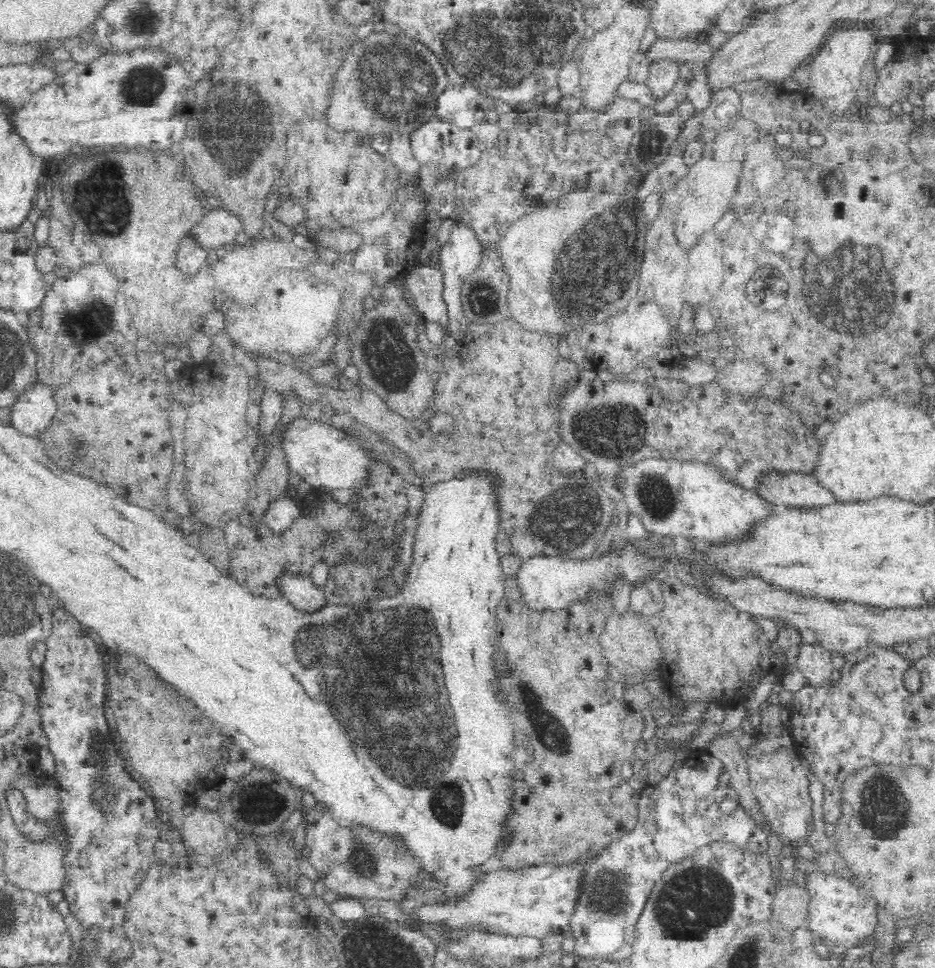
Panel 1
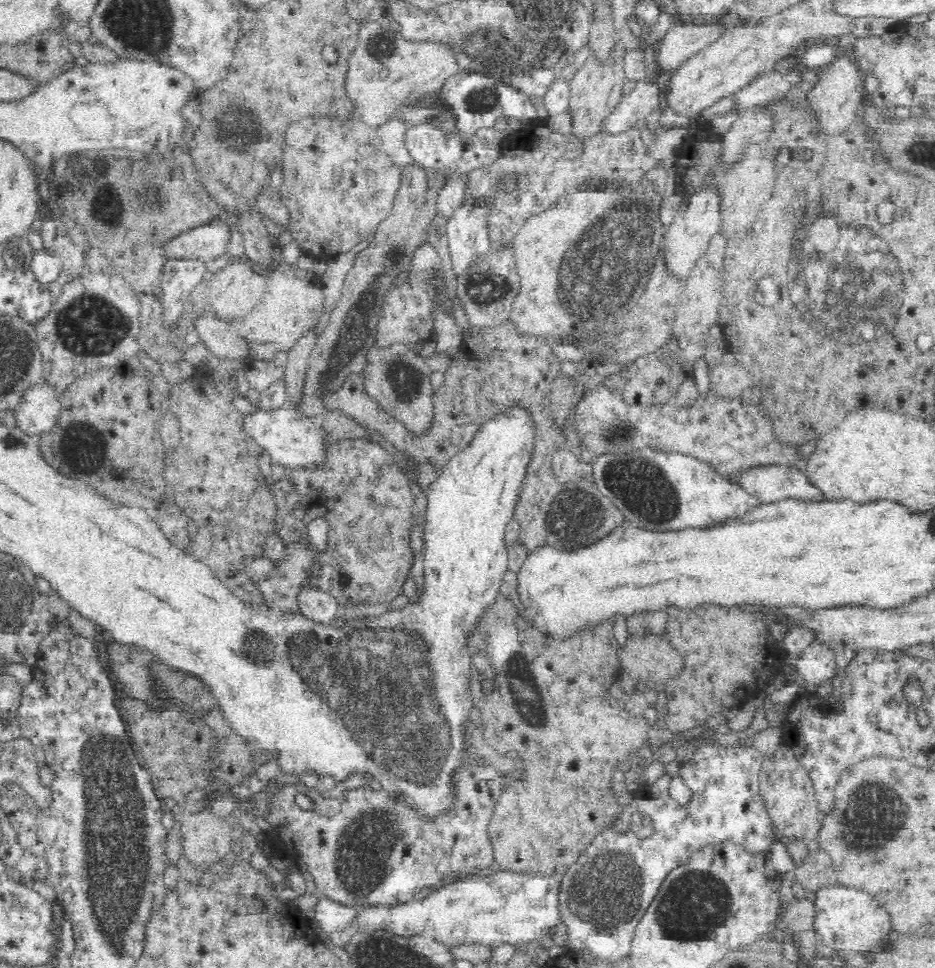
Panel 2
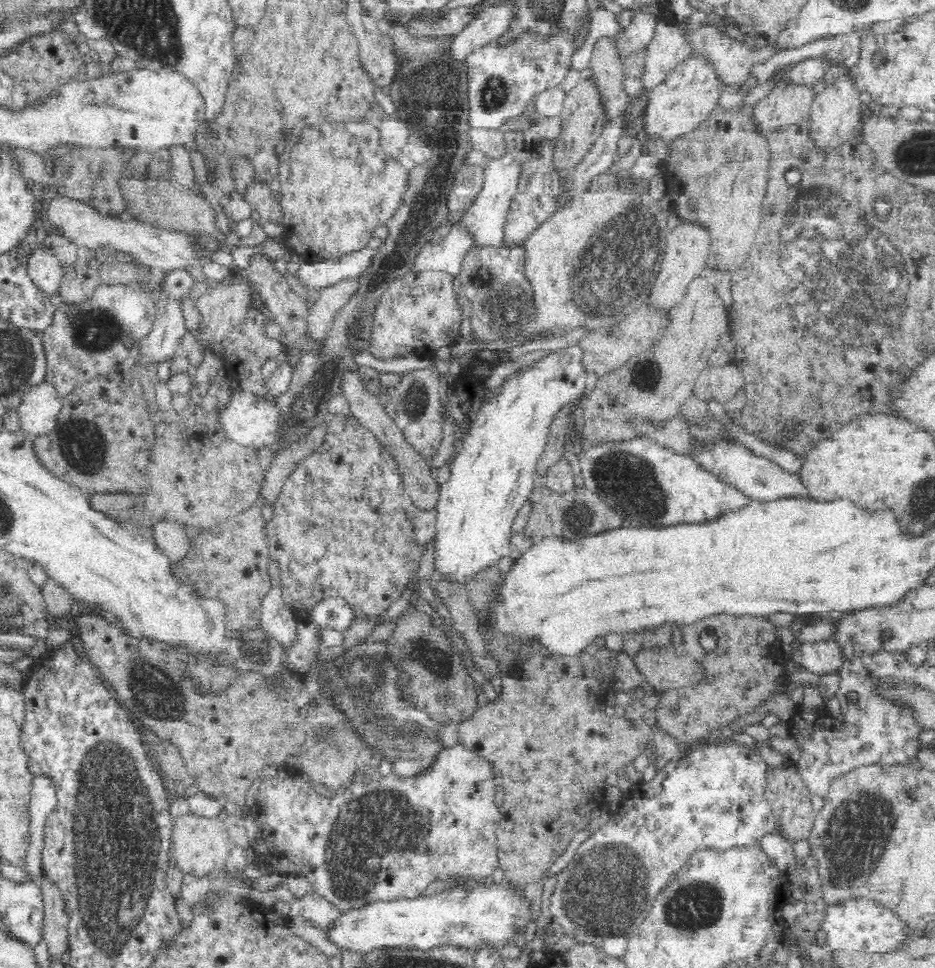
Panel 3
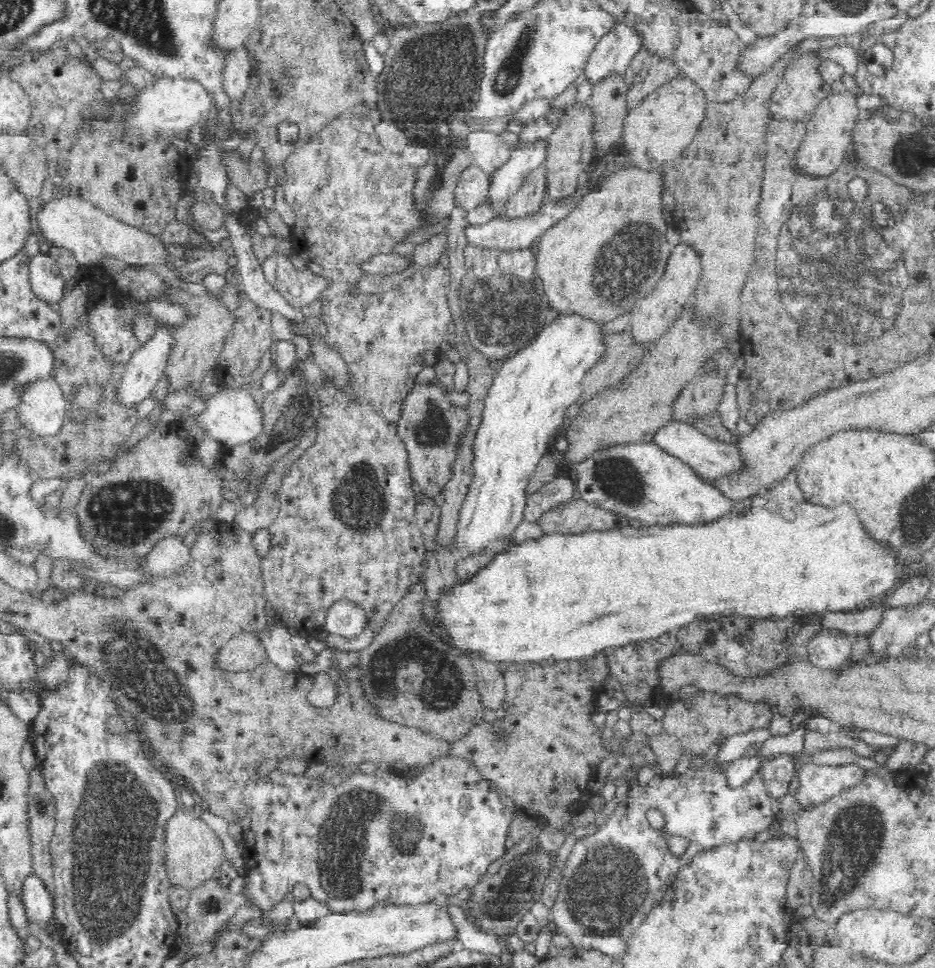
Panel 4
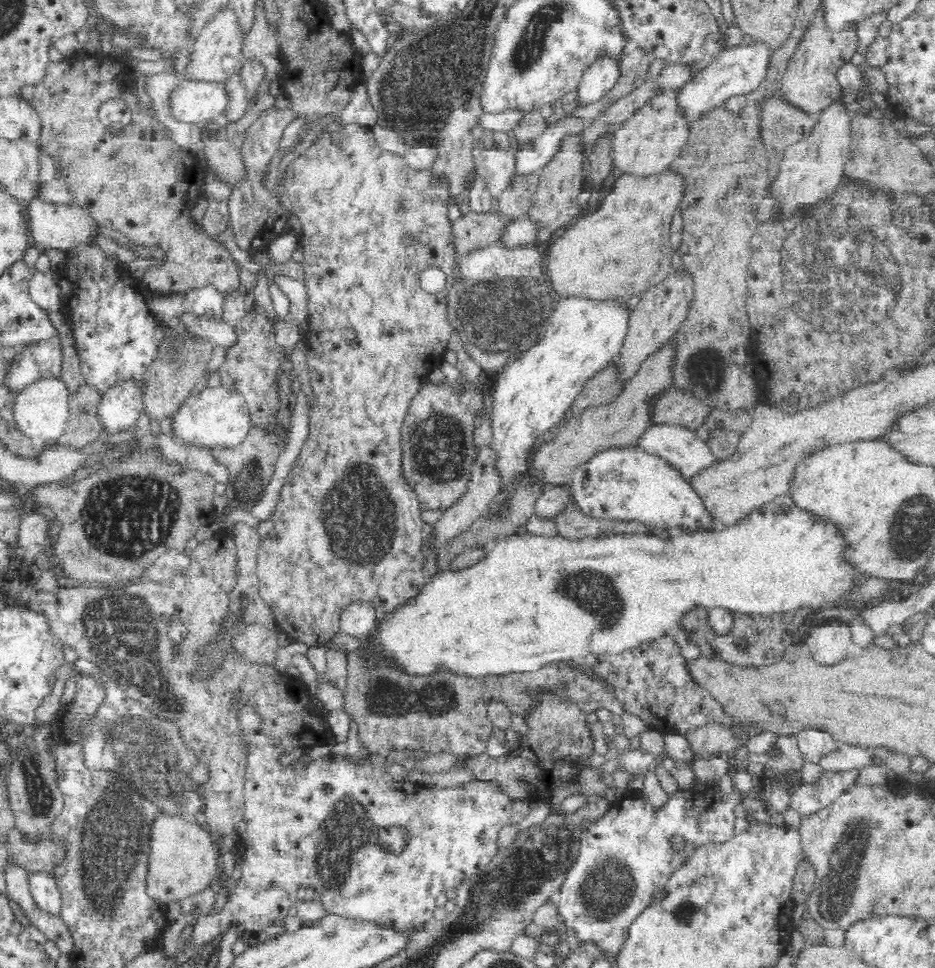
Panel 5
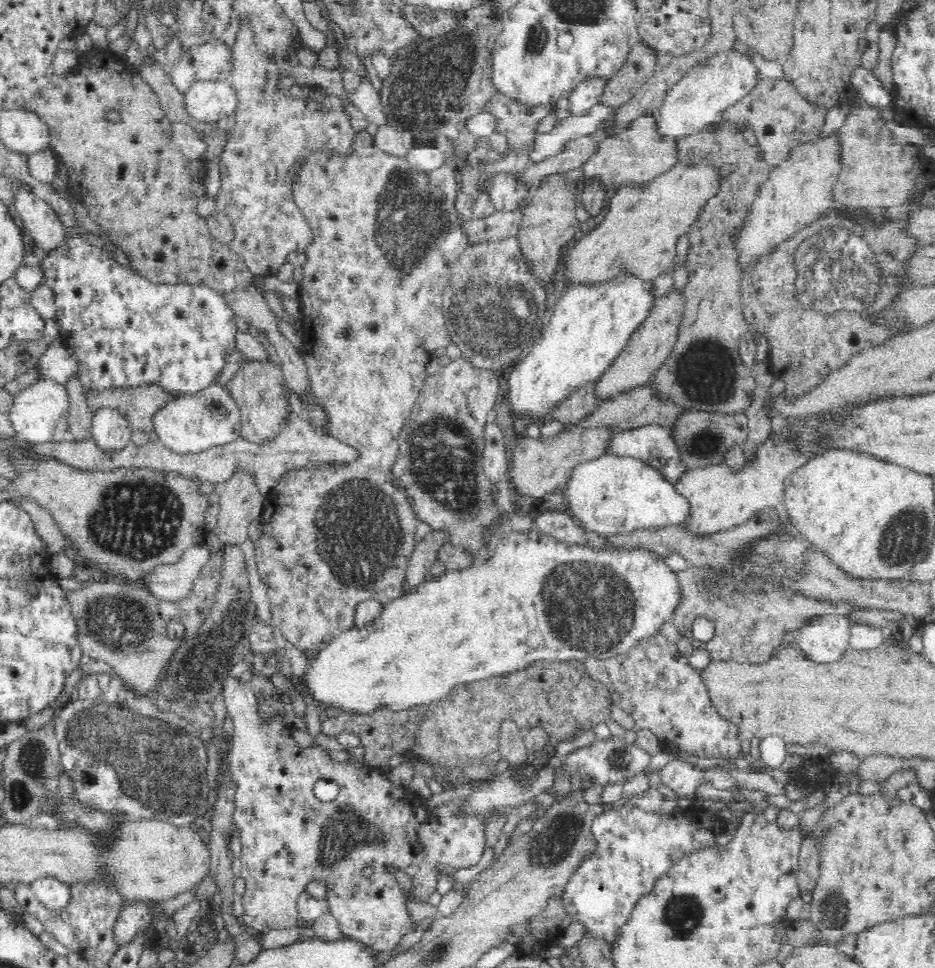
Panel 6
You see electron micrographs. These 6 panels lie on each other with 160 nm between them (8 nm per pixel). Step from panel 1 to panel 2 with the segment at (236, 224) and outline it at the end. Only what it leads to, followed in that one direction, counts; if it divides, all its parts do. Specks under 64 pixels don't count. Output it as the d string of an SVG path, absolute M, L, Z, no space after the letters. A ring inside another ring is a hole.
M212 219L208 224L188 229L166 244L173 258L199 260L203 263L225 256L233 225L224 219Z

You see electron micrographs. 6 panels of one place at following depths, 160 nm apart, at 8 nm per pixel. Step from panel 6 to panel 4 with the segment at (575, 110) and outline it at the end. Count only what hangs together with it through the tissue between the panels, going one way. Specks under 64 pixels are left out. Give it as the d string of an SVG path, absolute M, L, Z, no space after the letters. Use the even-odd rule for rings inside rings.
M616 22L596 43L583 73L591 84L610 73L624 75L643 47L642 33L636 27Z

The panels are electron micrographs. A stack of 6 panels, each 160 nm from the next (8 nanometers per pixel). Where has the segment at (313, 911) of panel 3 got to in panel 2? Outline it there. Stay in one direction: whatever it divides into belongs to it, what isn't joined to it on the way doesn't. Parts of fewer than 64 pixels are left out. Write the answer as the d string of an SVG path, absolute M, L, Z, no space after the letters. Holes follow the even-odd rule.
M321 896L314 906L314 920L326 932L340 930L347 924L354 923L360 908L356 905L336 902L328 897Z

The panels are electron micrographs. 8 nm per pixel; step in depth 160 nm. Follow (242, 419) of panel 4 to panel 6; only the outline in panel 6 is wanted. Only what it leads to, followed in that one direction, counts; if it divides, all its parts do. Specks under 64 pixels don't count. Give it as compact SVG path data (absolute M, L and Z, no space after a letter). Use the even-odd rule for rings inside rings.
M210 384L199 393L179 396L154 416L158 438L176 454L202 453L240 438L240 407L227 389Z

